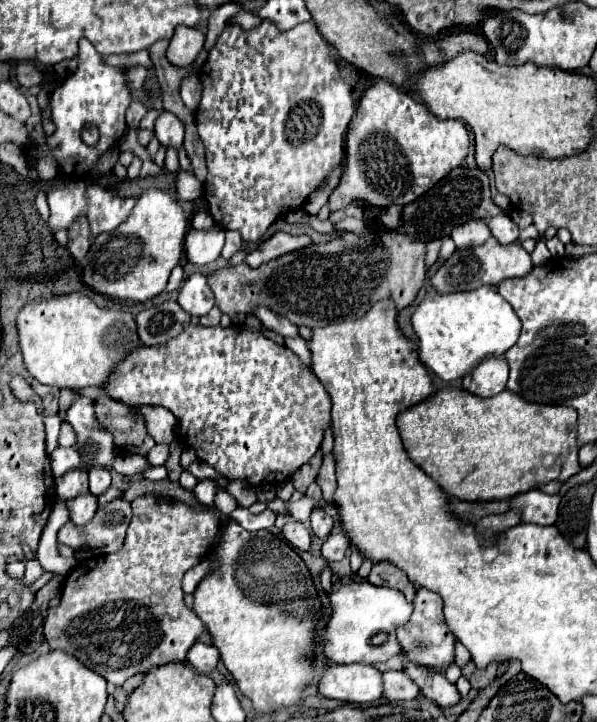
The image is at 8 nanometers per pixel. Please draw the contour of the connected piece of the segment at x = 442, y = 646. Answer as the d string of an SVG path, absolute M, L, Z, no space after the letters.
M418 588L414 598L414 612L404 628L398 628L400 646L408 658L408 662L416 662L428 668L436 668L438 672L454 662L454 636L448 630L442 616L442 600L436 592L428 588Z

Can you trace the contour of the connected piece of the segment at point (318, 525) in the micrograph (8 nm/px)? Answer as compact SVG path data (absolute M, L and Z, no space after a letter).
M316 506L316 508L312 510L310 522L312 522L312 532L314 532L316 536L320 536L320 538L328 536L328 534L332 532L332 528L334 528L334 520L322 510L322 506Z

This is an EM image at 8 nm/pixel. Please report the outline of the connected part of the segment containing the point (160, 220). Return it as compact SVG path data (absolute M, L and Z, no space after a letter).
M152 188L146 190L128 220L116 228L112 234L100 234L84 260L84 282L98 290L100 294L146 302L166 290L172 268L180 262L184 254L184 238L188 232L188 218L174 194Z

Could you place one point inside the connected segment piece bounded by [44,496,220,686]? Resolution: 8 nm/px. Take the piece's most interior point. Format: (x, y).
(121, 614)

